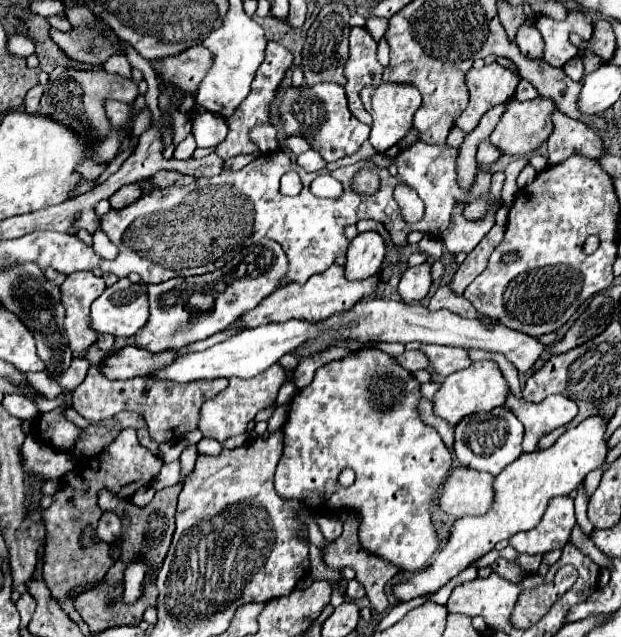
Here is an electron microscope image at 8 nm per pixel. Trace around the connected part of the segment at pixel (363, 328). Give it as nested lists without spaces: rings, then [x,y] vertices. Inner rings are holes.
[[[363,299],[359,303],[361,303],[361,307],[355,305],[351,311],[337,313],[337,315],[331,315],[329,319],[325,319],[325,323],[323,323],[323,327],[327,327],[325,333],[321,337],[317,337],[315,341],[309,341],[307,345],[299,347],[295,351],[295,355],[297,357],[313,355],[313,353],[325,349],[335,339],[397,341],[403,345],[411,343],[411,341],[419,341],[419,343],[437,343],[437,345],[449,345],[449,347],[461,347],[461,349],[483,349],[489,353],[503,353],[519,373],[527,373],[527,371],[531,371],[535,361],[541,357],[541,353],[547,349],[547,345],[543,345],[537,337],[513,331],[499,321],[485,325],[485,321],[467,319],[453,311],[445,311],[445,309],[429,311],[429,307],[423,307],[419,303],[409,305],[409,303],[393,301],[393,299]],[[347,321],[357,321],[357,323],[349,329],[343,329],[343,323],[347,323]]]

